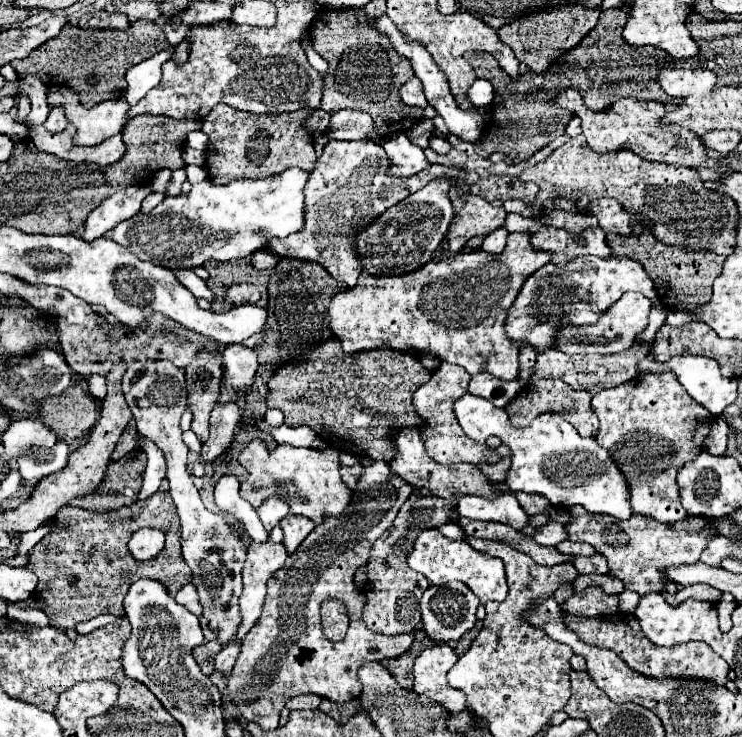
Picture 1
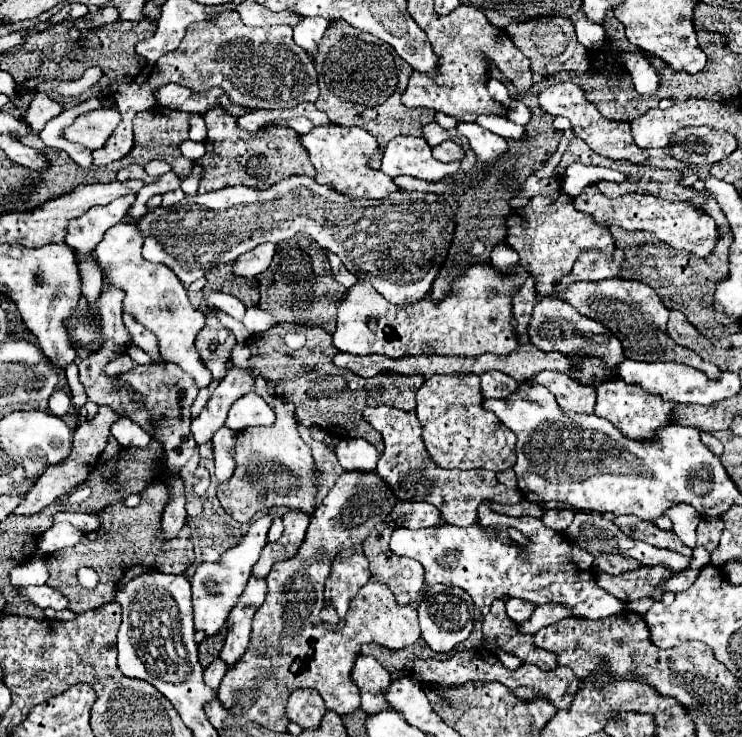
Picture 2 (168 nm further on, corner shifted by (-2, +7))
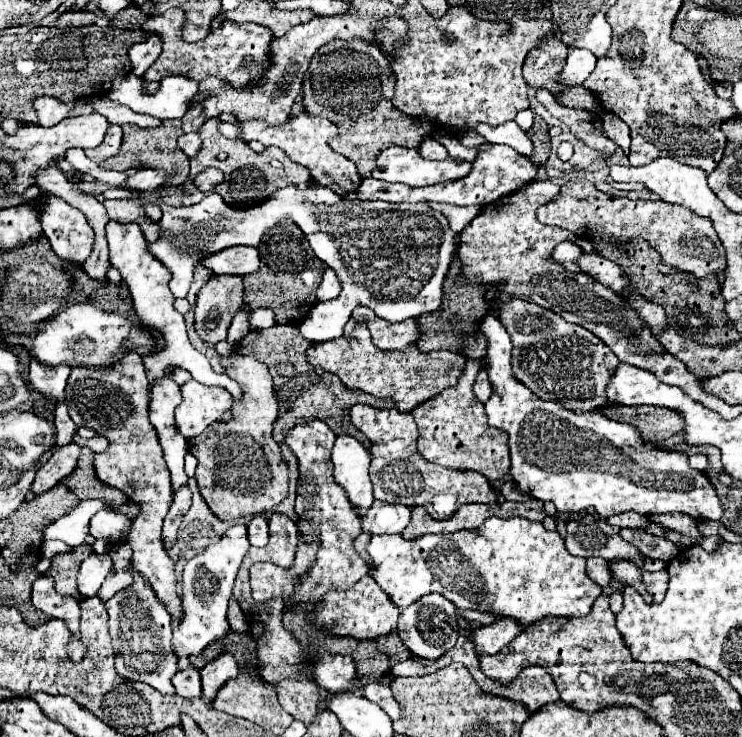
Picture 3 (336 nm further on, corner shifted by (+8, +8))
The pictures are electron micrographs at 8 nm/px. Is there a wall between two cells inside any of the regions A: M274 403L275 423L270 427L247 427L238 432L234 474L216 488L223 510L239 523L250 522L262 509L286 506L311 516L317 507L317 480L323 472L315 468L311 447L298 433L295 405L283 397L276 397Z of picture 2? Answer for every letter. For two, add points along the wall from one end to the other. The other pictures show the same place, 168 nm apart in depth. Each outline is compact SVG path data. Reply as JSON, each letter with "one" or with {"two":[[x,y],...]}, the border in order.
{"A":"one"}

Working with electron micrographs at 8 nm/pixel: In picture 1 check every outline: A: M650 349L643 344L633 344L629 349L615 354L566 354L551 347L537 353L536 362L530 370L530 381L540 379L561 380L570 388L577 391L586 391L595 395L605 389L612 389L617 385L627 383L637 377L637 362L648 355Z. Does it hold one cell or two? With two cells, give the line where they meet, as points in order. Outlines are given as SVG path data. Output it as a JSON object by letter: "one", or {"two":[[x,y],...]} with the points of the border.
{"A":"one"}

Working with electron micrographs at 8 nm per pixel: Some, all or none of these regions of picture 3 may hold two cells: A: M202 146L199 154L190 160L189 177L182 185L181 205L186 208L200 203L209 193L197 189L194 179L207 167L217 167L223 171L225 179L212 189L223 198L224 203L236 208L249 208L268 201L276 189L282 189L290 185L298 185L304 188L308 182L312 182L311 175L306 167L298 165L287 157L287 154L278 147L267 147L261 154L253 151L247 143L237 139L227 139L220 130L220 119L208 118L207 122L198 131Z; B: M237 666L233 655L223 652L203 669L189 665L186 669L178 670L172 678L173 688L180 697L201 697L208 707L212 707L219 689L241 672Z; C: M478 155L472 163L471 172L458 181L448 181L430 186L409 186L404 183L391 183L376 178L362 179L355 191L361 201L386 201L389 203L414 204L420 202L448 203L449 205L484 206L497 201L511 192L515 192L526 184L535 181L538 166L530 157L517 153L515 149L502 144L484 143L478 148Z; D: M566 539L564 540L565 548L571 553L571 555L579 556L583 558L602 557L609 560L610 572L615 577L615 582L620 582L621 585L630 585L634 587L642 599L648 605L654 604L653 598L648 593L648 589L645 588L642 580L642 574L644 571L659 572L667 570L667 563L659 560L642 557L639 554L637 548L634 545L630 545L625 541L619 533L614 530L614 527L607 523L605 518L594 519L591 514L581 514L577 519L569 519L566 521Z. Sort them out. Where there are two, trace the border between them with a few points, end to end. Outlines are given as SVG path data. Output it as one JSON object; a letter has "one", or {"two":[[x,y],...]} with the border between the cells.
{"A":"one","B":{"two":[[199,670],[200,684],[201,697]]},"C":"one","D":{"two":[[610,561],[612,559],[625,558],[644,570]]}}

